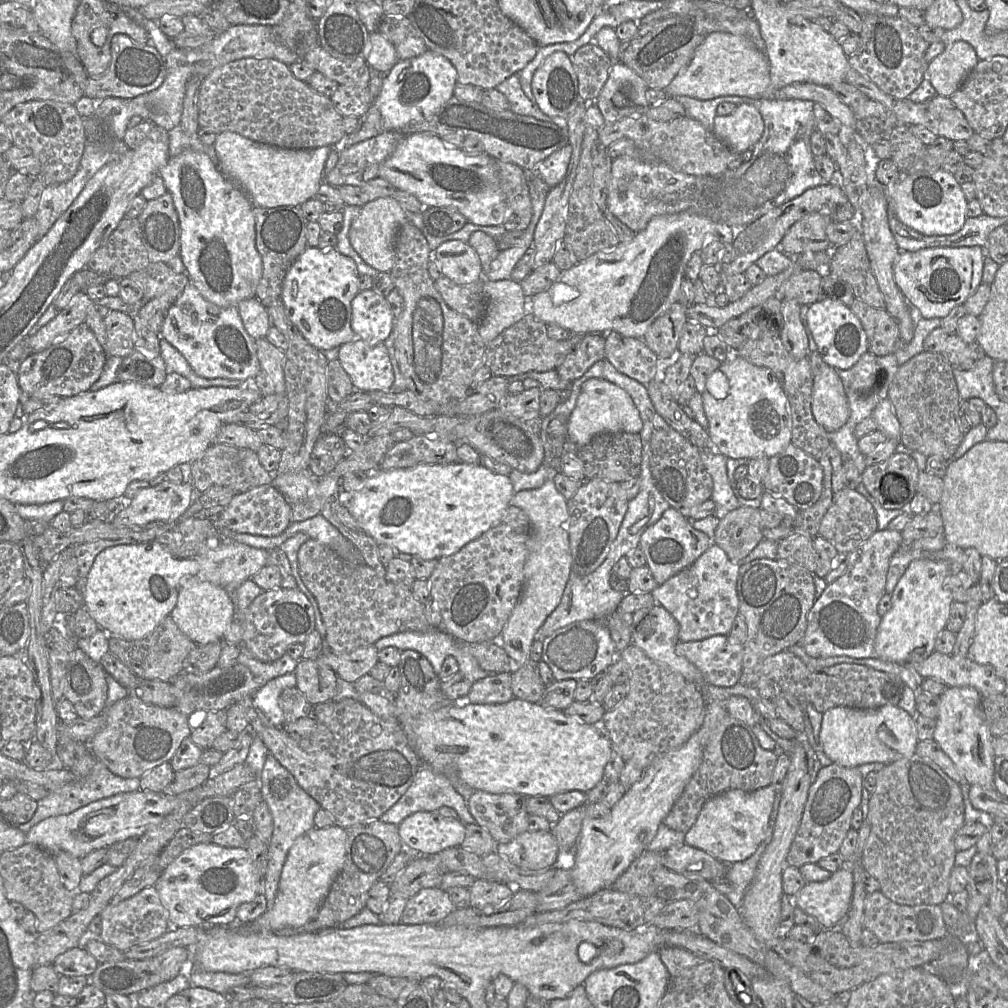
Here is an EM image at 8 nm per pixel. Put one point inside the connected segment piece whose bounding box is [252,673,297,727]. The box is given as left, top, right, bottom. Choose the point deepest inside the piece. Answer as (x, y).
(266, 698)

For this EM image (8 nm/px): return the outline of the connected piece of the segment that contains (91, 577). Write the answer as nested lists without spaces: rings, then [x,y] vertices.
[[[155,540],[109,547],[97,555],[85,580],[83,607],[110,637],[141,640],[171,614],[181,579],[198,572],[196,560],[176,558]]]

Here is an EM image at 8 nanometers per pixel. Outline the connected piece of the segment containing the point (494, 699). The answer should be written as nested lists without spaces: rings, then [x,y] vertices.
[[[511,673],[490,674],[472,684],[468,693],[472,704],[504,704],[514,698]]]

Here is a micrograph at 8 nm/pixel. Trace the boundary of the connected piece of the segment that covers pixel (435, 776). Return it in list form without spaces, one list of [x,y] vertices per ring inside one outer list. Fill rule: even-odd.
[[[421,763],[414,780],[400,799],[379,819],[384,823],[399,825],[416,812],[434,812],[441,807],[451,807],[464,824],[475,824],[466,801],[451,785],[448,778]]]

